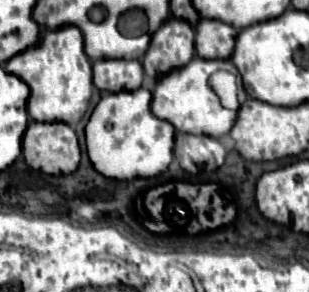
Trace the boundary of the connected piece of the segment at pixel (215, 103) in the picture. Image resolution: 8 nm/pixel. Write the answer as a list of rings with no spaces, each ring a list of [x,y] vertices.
[[[193,58],[189,66],[183,66],[181,70],[173,70],[173,74],[167,74],[157,82],[157,88],[153,92],[153,114],[161,120],[167,120],[175,126],[179,132],[187,134],[205,134],[211,138],[221,138],[229,134],[229,130],[235,124],[237,110],[227,110],[219,104],[219,98],[213,94],[209,86],[209,76],[217,70],[227,70],[239,76],[237,68],[231,60],[203,60]]]

